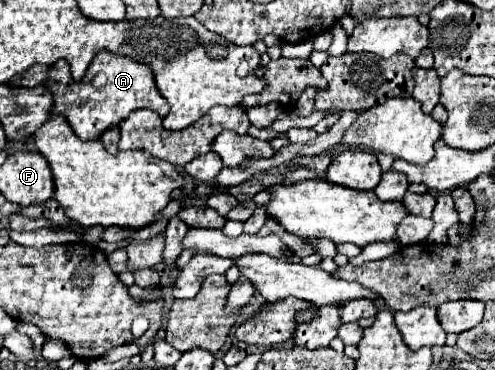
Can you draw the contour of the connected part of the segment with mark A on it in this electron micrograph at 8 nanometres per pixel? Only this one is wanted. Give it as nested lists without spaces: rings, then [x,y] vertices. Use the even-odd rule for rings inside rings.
[[[109,51],[95,55],[83,81],[79,81],[79,83],[71,79],[67,61],[59,59],[49,69],[49,77],[43,85],[53,95],[51,115],[63,115],[67,119],[67,123],[71,125],[71,129],[77,133],[77,137],[83,141],[99,139],[107,129],[117,127],[123,119],[129,117],[131,111],[137,111],[137,109],[151,109],[161,117],[165,117],[169,113],[167,101],[163,101],[163,97],[155,89],[151,69],[147,65],[135,63],[127,57],[115,57]]]

